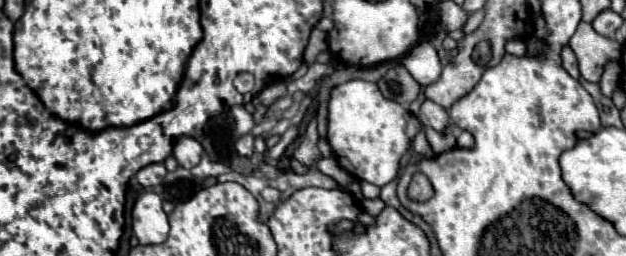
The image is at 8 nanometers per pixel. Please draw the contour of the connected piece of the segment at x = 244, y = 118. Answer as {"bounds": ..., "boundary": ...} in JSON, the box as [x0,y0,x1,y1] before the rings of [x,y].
{"bounds":[232,106,254,136],"boundary":[[[234,106],[232,108],[232,116],[234,116],[234,122],[236,122],[236,130],[240,136],[248,134],[252,128],[254,128],[254,118],[250,112],[246,112],[242,106]]]}

